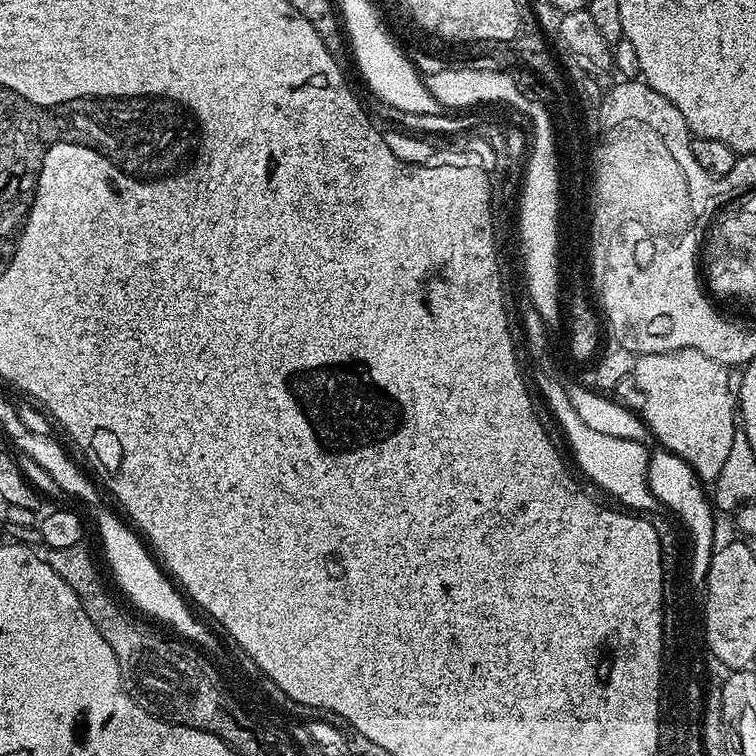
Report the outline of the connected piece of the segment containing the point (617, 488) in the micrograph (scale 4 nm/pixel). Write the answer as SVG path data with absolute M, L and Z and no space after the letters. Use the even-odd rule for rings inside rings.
M563 390L542 398L543 403L556 415L568 444L572 447L572 456L576 464L601 488L609 492L617 505L628 510L635 510L640 514L648 514L652 507L657 507L658 501L647 480L647 468L649 460L649 449L638 442L630 442L626 438L613 438L610 434L601 434L598 430L586 426L582 418L578 418L578 410L570 406ZM620 503L620 504L619 504Z

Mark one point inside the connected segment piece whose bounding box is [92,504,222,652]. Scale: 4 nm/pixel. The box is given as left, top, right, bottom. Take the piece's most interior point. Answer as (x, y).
(135, 571)

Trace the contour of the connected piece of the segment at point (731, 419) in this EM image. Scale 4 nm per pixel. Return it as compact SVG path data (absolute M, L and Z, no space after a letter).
M693 348L677 352L637 355L636 385L642 397L642 419L648 431L661 449L680 456L696 472L703 482L714 482L722 472L722 465L734 446L734 434L738 431L738 412L734 407L734 387L728 381L729 369L714 358Z

